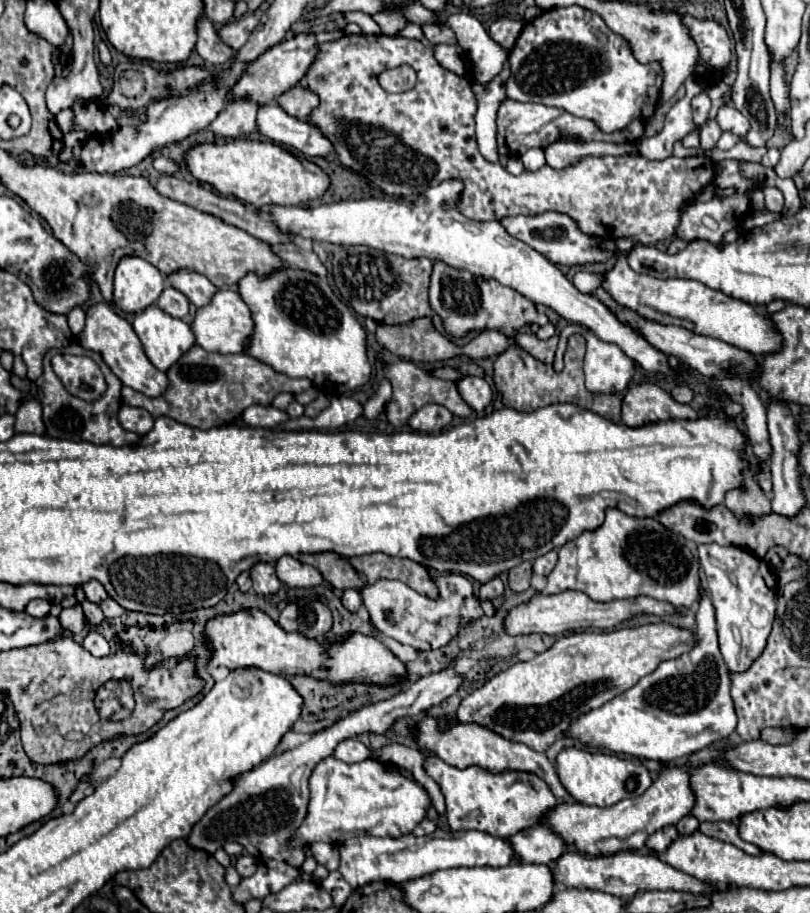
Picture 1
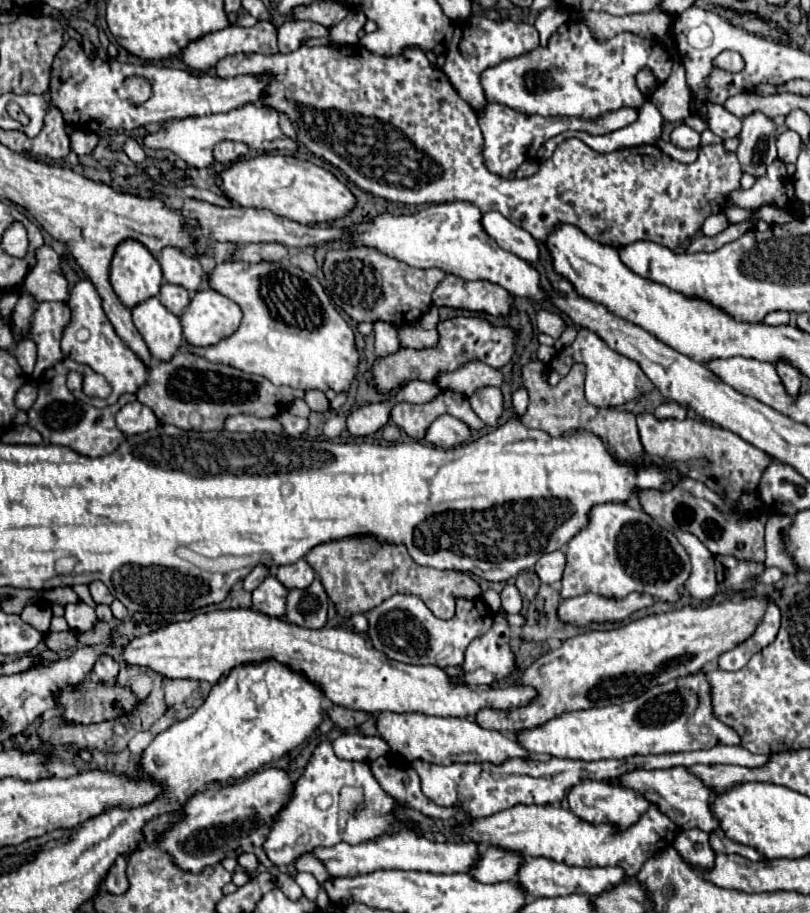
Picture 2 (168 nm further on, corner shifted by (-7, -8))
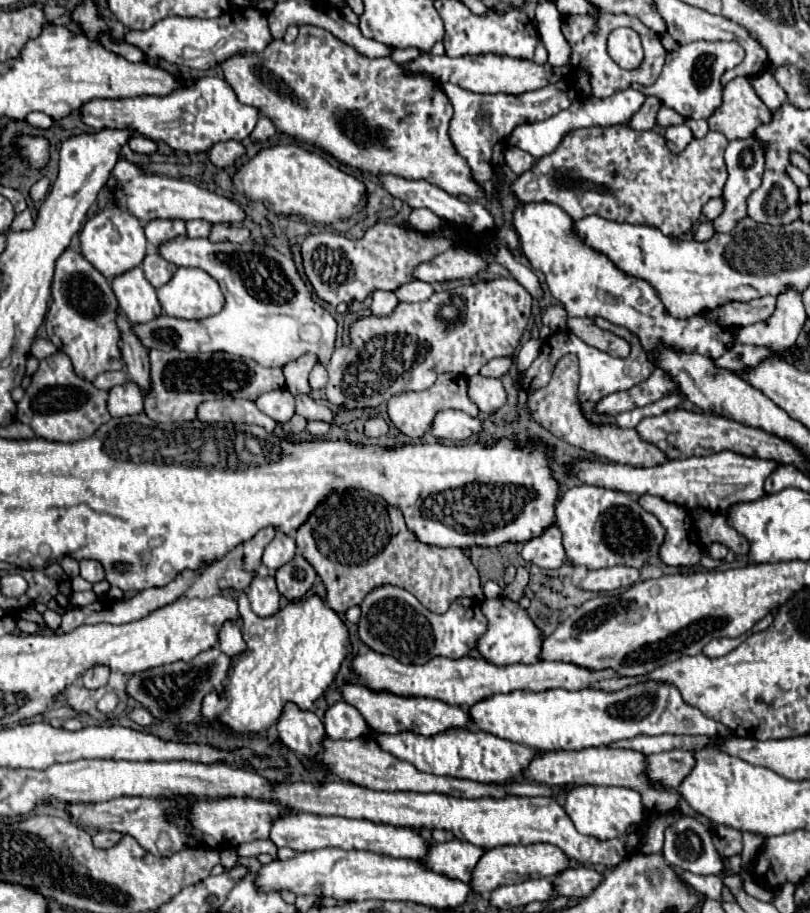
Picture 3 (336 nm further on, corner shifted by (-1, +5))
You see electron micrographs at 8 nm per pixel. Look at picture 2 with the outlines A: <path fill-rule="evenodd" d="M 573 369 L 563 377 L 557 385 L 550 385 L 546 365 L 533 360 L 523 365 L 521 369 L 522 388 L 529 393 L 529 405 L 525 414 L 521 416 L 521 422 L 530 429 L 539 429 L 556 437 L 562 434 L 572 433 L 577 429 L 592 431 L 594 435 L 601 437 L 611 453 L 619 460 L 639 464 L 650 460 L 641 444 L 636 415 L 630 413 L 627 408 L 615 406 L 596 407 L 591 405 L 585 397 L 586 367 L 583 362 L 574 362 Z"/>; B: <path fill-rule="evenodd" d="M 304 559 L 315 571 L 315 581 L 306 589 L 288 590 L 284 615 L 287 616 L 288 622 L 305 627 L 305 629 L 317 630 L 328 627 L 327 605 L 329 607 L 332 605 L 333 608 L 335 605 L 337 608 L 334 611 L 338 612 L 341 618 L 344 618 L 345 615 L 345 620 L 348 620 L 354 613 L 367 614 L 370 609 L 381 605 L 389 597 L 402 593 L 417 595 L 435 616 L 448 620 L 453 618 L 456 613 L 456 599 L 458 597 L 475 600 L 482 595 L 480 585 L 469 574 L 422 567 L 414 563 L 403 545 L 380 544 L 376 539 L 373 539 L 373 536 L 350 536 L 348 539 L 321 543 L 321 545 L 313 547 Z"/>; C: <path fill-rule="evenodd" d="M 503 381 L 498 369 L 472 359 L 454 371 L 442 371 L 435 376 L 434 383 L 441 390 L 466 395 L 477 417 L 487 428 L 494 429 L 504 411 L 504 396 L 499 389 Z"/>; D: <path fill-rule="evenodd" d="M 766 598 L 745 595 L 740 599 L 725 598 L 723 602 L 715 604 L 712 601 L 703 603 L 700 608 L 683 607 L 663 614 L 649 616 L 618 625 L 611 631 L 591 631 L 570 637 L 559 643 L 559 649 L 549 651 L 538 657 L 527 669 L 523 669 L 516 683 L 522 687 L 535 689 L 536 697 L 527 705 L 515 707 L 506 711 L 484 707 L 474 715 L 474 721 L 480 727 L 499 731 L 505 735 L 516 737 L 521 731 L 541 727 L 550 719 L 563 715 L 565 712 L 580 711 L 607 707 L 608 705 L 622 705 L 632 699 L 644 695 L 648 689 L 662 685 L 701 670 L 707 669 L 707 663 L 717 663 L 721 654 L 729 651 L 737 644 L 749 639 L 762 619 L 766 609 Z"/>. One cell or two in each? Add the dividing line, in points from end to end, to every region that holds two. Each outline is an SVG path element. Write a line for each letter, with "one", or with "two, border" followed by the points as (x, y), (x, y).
A: one
B: two, border (316, 578), (322, 585), (331, 604)
C: two, border (498, 388), (493, 385), (481, 386), (468, 397)
D: one

